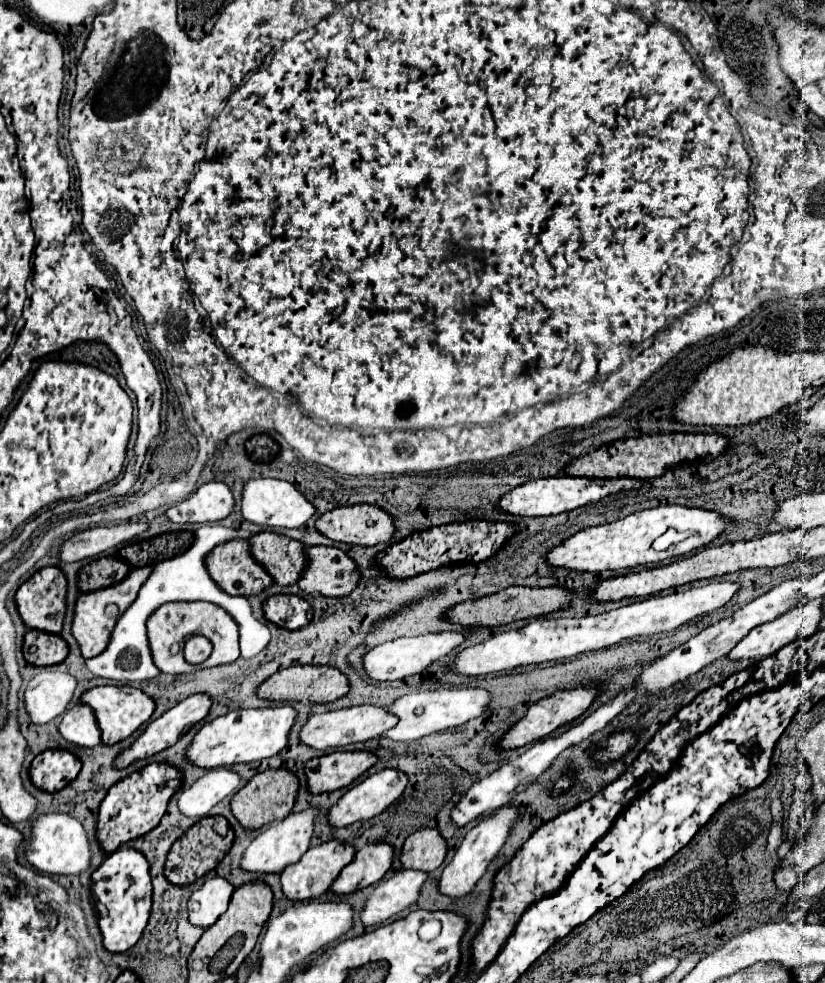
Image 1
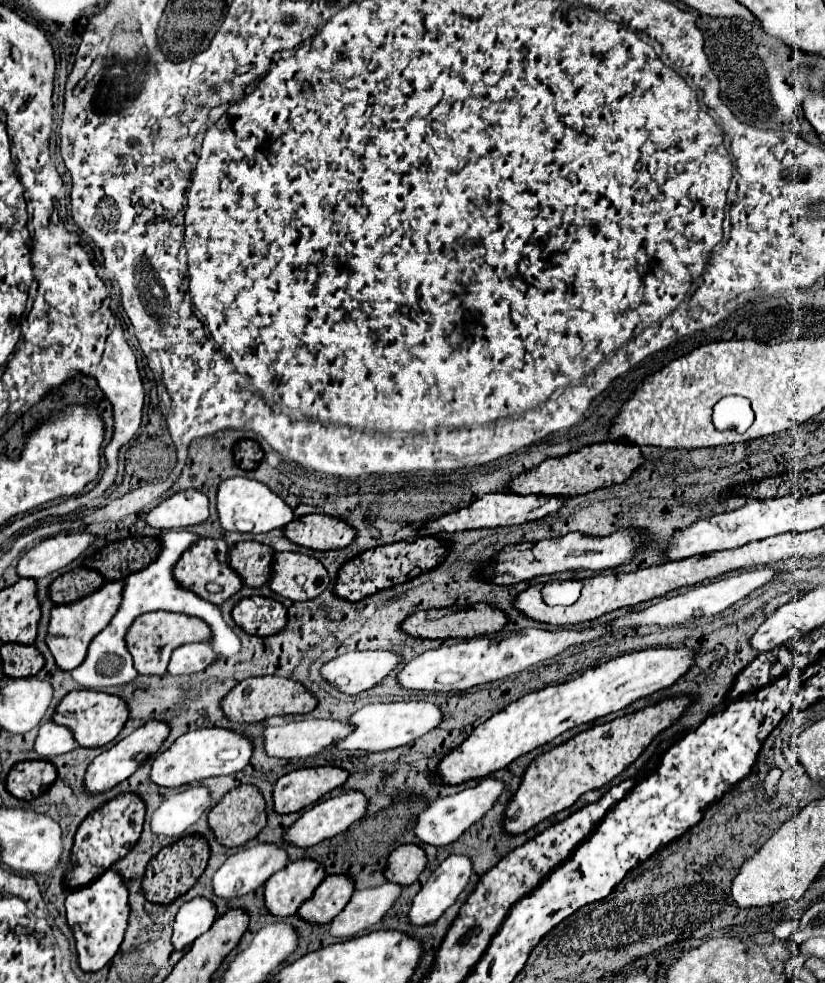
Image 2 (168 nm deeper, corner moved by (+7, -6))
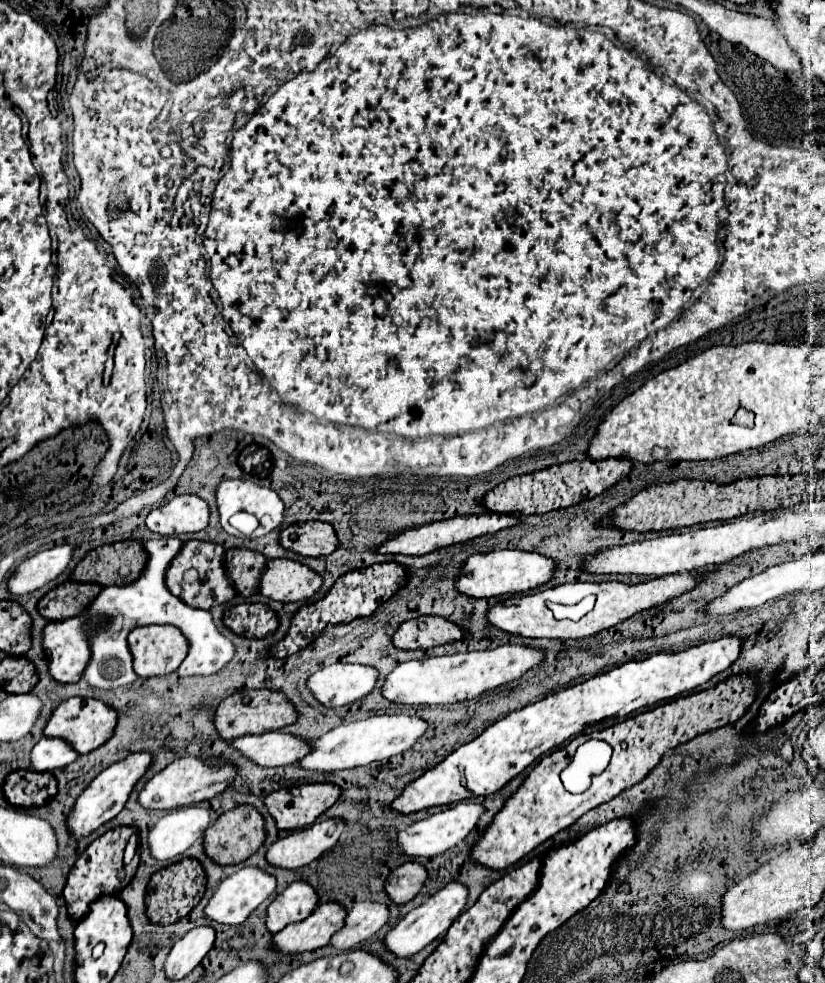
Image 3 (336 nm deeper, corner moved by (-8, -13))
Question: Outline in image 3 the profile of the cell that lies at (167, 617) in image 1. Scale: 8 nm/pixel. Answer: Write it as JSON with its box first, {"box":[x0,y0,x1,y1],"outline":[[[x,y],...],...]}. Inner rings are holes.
{"box":[128,626,188,676],"outline":[[[142,626],[128,634],[138,676],[166,676],[178,670],[188,656],[188,640],[176,626]]]}

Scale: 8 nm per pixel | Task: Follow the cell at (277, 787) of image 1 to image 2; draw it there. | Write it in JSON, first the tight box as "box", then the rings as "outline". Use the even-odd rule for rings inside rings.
{"box":[207,785,267,847],"outline":[[[239,785],[231,789],[207,815],[207,823],[211,831],[215,833],[215,839],[225,845],[225,847],[241,847],[247,841],[255,839],[257,833],[265,827],[267,817],[265,817],[265,801],[263,795],[259,793],[257,787],[253,785]]]}

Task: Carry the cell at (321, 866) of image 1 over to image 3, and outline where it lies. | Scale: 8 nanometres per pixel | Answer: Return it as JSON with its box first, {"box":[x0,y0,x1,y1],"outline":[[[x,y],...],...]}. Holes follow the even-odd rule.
{"box":[266,880,320,934],"outline":[[[306,880],[292,882],[268,906],[268,916],[266,916],[268,930],[272,934],[276,934],[276,932],[284,930],[288,924],[306,920],[318,906],[318,902],[320,902],[318,892],[312,886],[308,886]]]}

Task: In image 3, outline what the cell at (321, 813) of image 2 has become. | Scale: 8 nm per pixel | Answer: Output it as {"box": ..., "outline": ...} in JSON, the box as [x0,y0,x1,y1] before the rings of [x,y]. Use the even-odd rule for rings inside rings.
{"box":[266,818,346,868],"outline":[[[340,818],[314,822],[312,826],[274,842],[266,852],[266,860],[280,868],[300,868],[328,852],[340,840],[344,830],[346,822]]]}

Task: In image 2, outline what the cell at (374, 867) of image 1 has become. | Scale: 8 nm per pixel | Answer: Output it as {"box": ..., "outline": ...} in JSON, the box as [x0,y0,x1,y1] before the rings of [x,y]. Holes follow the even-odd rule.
{"box":[297,875,353,925],"outline":[[[329,875],[315,889],[313,897],[305,901],[297,915],[313,925],[327,925],[345,907],[353,893],[353,881],[345,875]]]}

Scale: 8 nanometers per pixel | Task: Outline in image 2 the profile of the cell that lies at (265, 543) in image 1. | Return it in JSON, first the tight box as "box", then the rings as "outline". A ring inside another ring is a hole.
{"box":[229,541,273,587],"outline":[[[239,541],[229,549],[229,565],[235,567],[243,585],[263,587],[271,577],[273,549],[257,541]]]}

